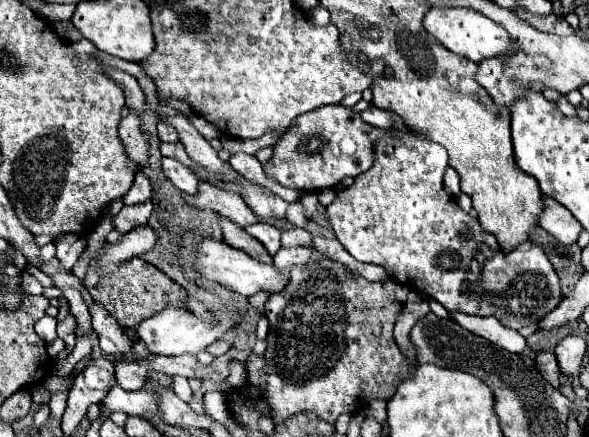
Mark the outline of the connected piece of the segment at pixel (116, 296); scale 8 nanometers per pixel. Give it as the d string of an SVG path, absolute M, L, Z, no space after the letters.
M139 256L127 262L121 262L113 272L107 272L107 274L105 270L89 268L85 276L85 288L89 290L93 300L101 308L105 308L123 328L135 328L141 320L157 314L165 306L185 308L185 298L187 298L187 292L179 284L175 284L169 276L165 276L161 270L147 264Z

